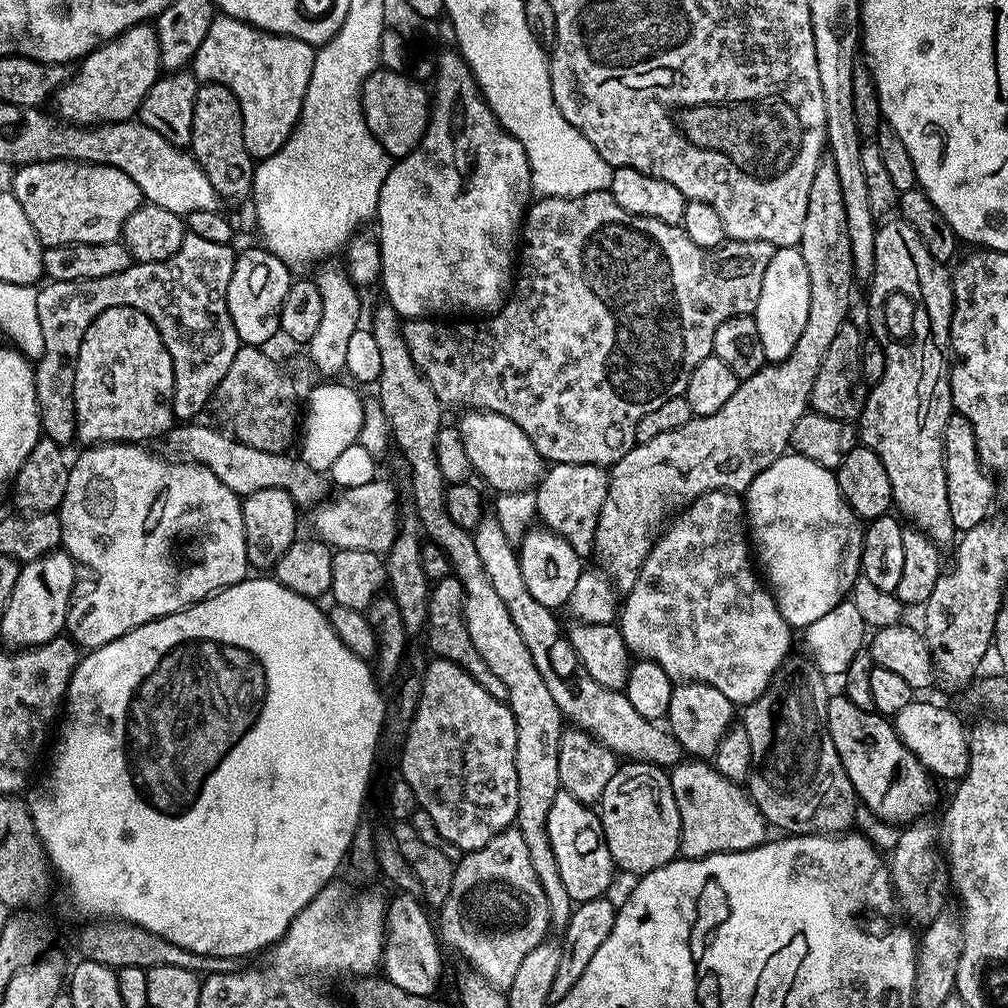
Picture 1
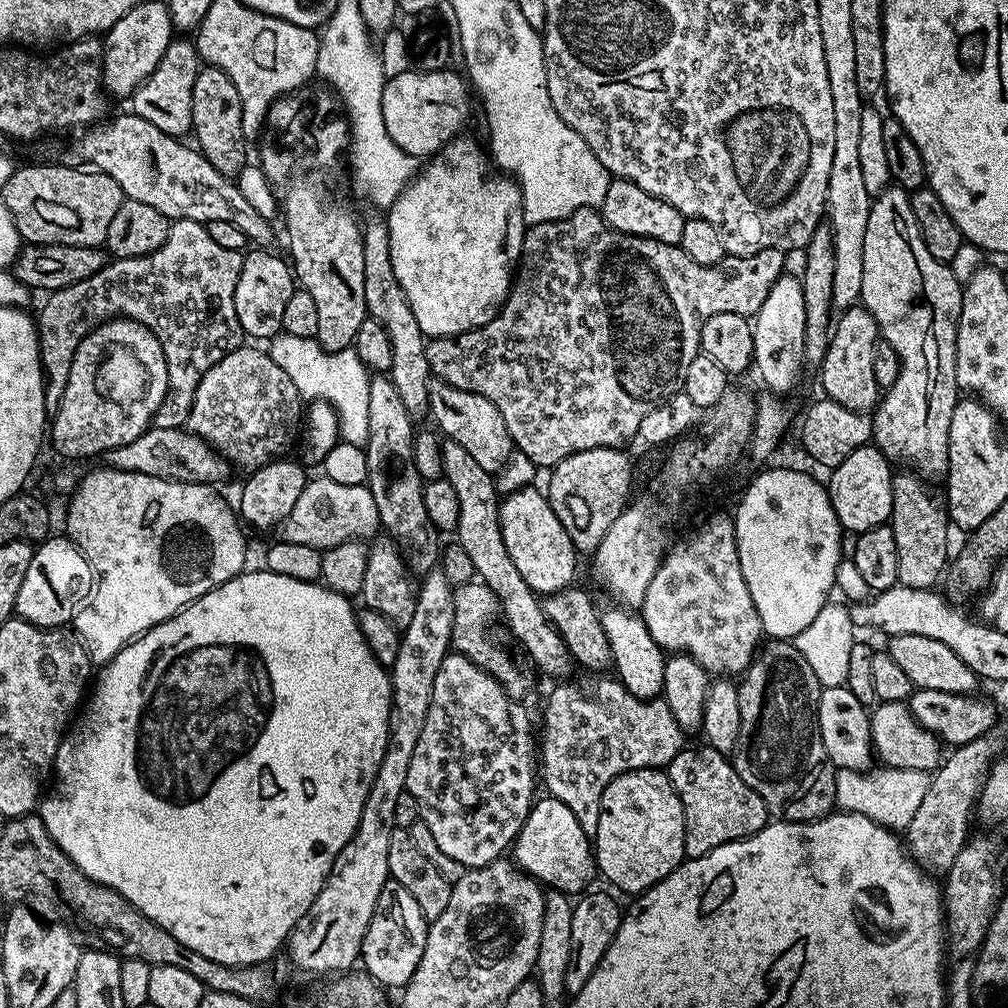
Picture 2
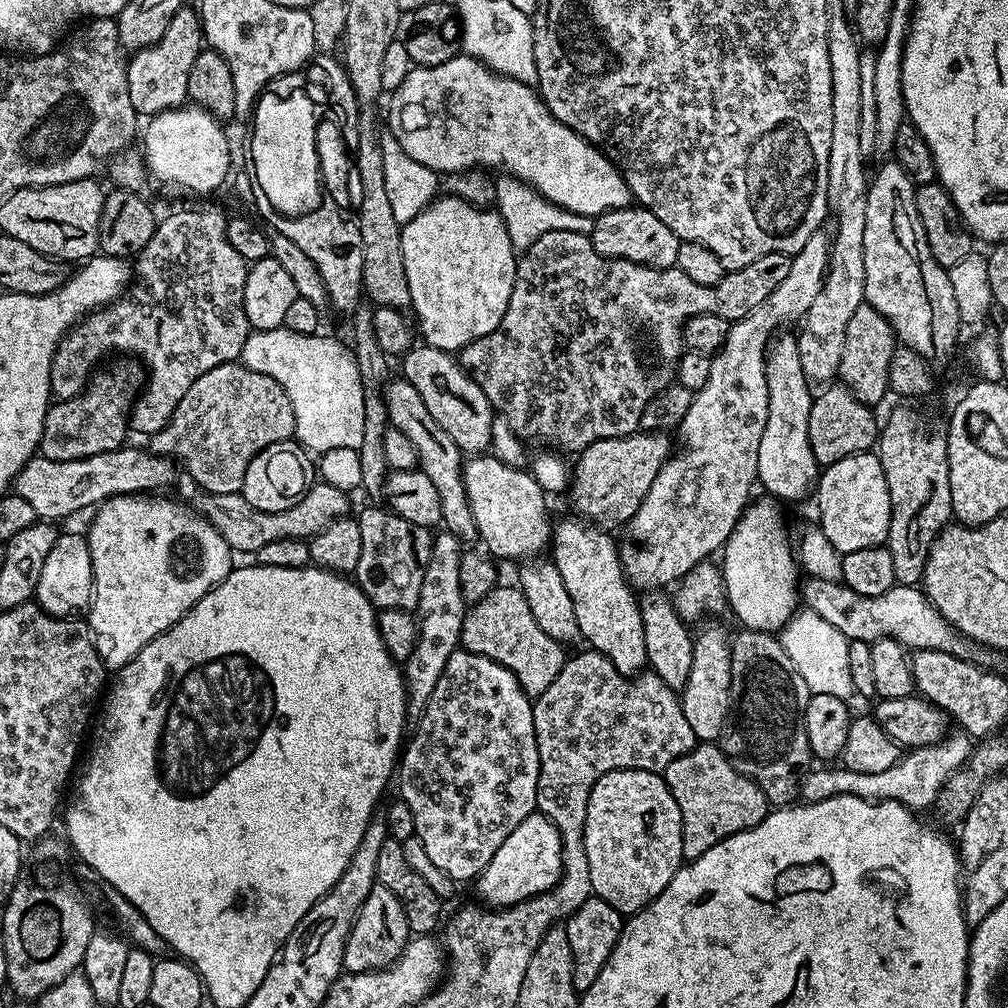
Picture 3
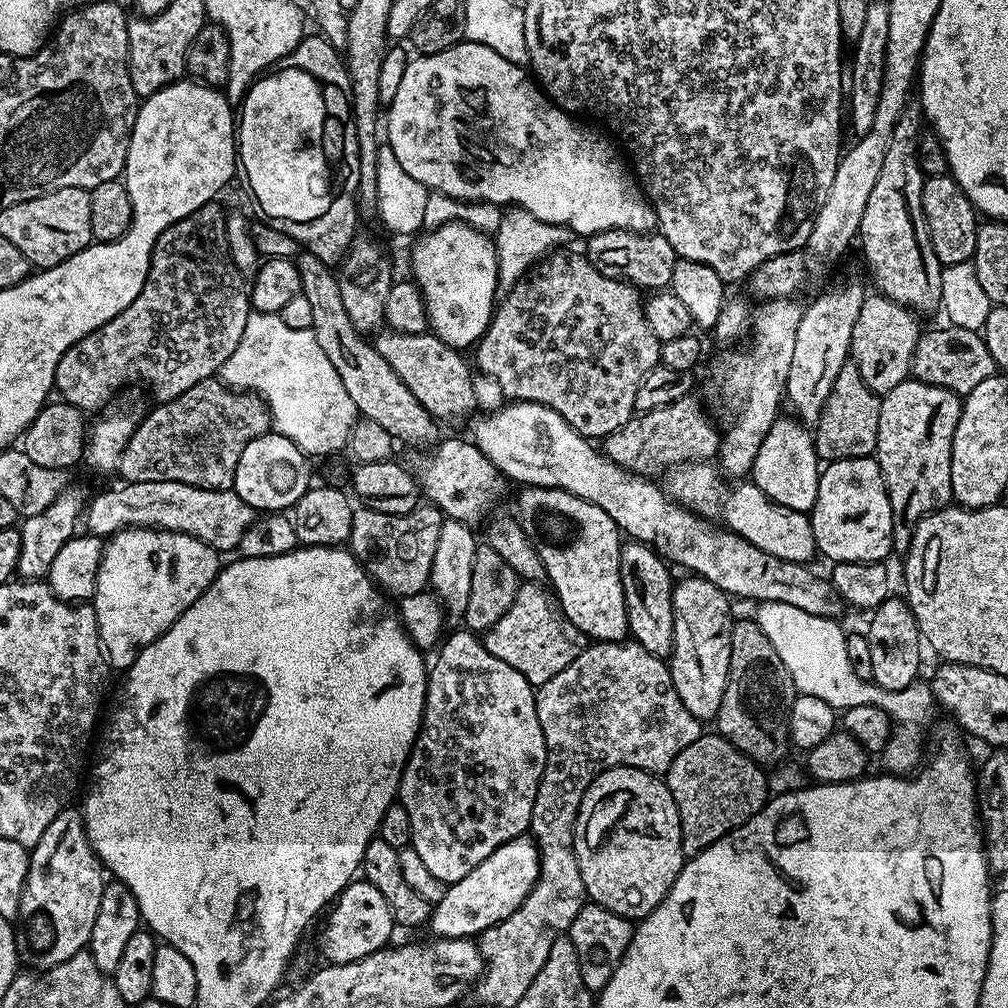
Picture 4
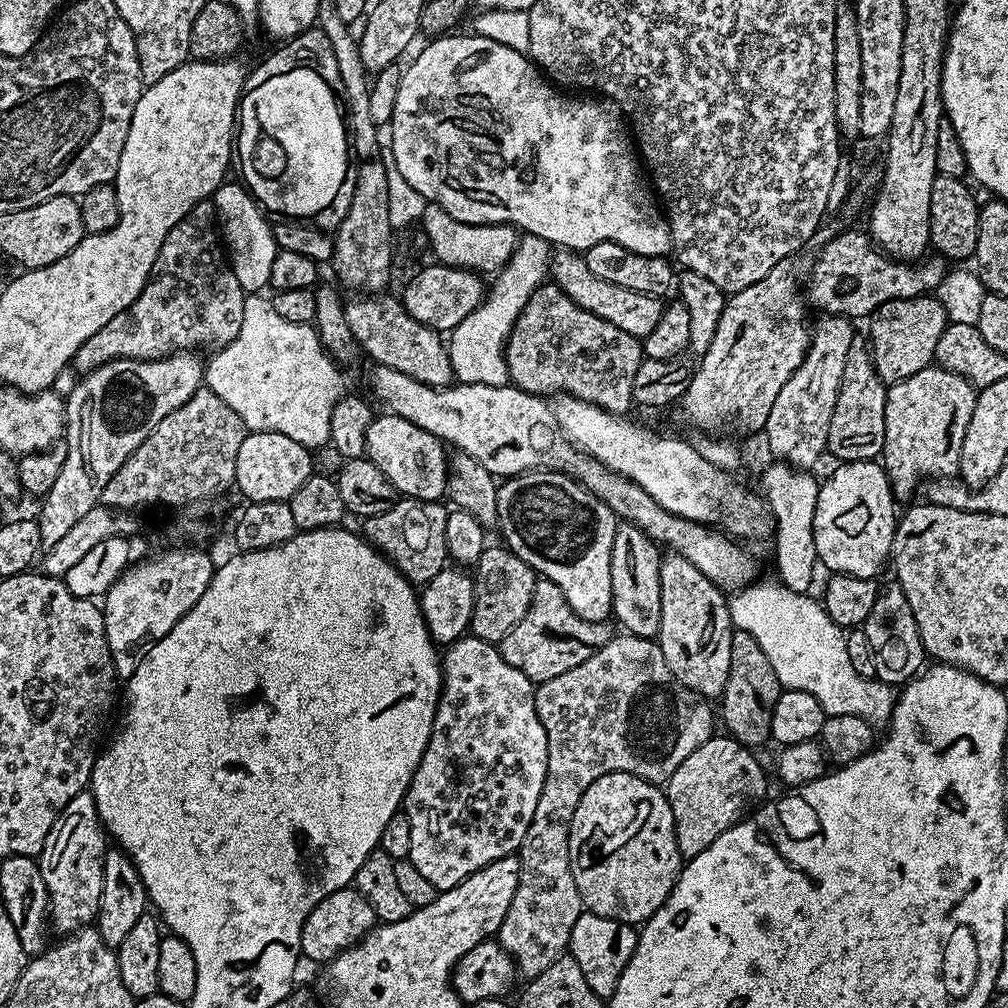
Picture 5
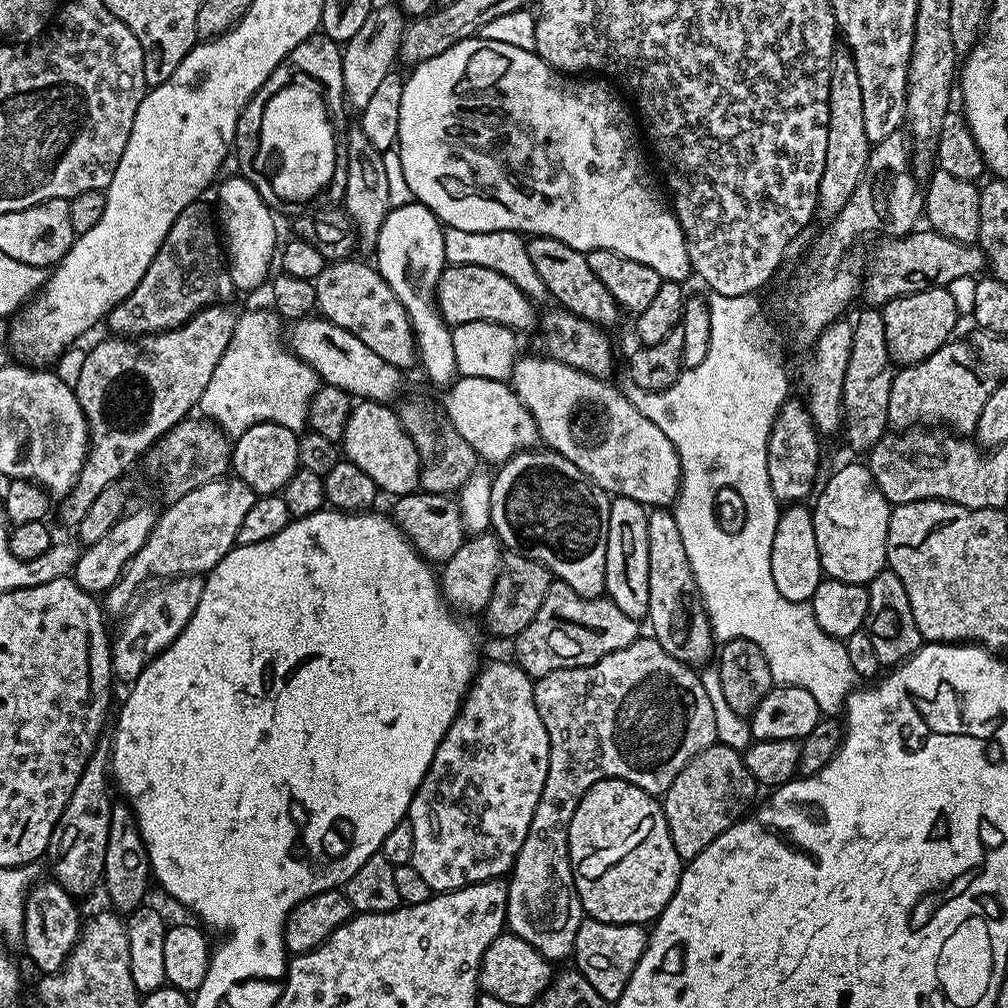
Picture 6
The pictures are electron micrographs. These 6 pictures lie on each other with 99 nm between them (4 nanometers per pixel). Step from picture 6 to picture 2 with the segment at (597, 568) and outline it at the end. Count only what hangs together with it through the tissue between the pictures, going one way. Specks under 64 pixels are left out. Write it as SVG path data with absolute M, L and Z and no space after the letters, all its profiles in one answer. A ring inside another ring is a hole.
M611 606L601 611L600 622L602 630L606 630L606 642L610 642L610 654L612 655L611 667L616 668L615 679L623 684L626 691L634 694L639 700L654 700L663 693L662 674L666 653L664 649L650 638L644 621L635 611L619 606Z

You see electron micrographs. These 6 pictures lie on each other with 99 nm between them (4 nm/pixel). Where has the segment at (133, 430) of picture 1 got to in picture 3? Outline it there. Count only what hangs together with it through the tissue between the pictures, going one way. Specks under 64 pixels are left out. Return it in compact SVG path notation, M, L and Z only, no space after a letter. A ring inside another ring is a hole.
M116 358L112 362L105 372L97 371L89 379L84 391L77 396L49 407L40 439L39 455L51 460L77 460L112 452L125 443L124 435L130 432L129 416L145 383L146 372L141 361L136 358Z

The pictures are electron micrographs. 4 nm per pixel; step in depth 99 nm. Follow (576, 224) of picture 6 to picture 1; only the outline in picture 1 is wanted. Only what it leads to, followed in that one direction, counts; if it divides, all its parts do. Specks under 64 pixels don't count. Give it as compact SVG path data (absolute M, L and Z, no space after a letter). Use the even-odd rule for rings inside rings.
M377 70L368 76L360 93L364 117L374 138L378 138L389 157L399 158L410 154L424 137L430 119L430 92L424 88L427 87L423 83L398 72Z

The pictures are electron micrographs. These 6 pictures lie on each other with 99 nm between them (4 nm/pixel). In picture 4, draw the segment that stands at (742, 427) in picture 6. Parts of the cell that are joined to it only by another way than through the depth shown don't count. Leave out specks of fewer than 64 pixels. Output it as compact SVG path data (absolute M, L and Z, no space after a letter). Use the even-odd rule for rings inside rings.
M770 600L759 605L754 613L758 626L762 626L762 634L770 638L770 646L778 650L778 658L782 658L782 666L790 670L790 678L794 682L797 693L801 696L822 698L833 710L843 710L850 706L878 706L889 716L899 729L886 743L883 755L888 756L887 771L892 774L912 774L917 771L918 764L908 760L912 752L920 756L924 748L912 743L920 736L920 728L924 728L932 720L932 685L927 679L917 678L906 690L887 692L872 683L871 680L858 678L850 667L850 657L846 655L848 641L845 629L836 625L835 619L826 616L806 614L798 606L786 606L783 600Z

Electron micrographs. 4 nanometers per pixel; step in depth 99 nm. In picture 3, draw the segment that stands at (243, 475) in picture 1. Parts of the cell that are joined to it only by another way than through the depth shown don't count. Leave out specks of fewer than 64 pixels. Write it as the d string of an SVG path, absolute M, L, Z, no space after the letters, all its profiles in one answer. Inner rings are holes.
M121 446L112 452L94 454L90 458L78 458L77 460L51 460L39 454L32 457L22 466L22 470L16 475L14 481L15 495L26 498L30 507L36 511L37 517L44 522L60 522L63 516L72 516L83 508L95 509L111 496L128 496L131 494L148 494L153 490L164 490L176 480L178 464L175 459L159 456L152 451L143 448L128 448Z

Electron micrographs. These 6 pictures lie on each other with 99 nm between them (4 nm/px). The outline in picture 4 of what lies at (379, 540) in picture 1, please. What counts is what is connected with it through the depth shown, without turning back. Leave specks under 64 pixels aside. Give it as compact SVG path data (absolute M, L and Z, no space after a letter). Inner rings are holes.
M176 481L156 482L129 482L100 493L93 501L89 501L84 516L84 526L91 535L107 538L120 531L121 528L143 527L158 528L167 532L185 532L202 542L206 542L221 554L239 549L242 542L242 534L256 523L257 513L234 490L224 491L222 489L200 489Z

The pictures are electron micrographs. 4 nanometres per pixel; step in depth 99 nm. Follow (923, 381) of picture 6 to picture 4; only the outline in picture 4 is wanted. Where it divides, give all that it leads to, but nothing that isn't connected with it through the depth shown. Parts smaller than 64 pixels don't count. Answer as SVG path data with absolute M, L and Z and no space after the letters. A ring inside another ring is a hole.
M911 378L894 386L880 401L874 458L890 498L893 553L907 553L918 522L953 503L950 462L961 403L955 392Z

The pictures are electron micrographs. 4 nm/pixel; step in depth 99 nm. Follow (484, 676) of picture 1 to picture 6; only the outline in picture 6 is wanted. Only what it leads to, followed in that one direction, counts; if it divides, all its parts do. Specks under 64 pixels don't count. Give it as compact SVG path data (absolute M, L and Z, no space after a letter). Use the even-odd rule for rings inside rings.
M553 579L546 599L534 614L534 622L515 637L515 663L523 672L539 678L563 668L585 668L598 663L606 654L625 648L641 639L641 625L630 614L622 614L618 606L607 598L582 598L566 582Z

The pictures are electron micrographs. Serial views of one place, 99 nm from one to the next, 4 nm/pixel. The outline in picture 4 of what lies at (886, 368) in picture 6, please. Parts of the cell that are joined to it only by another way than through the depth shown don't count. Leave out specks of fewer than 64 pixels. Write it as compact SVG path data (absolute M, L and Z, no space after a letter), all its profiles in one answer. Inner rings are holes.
M851 362L844 364L842 370L838 370L838 378L834 378L834 390L830 398L826 398L822 414L814 425L817 457L821 461L831 462L872 456L878 442L880 401L881 397L874 395L870 386L862 382L862 374L858 374L858 366Z

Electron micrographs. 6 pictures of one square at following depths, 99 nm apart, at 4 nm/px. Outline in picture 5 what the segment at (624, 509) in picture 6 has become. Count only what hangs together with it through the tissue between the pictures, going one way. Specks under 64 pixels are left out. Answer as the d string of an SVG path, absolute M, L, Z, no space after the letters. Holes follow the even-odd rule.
M621 523L614 534L614 550L610 554L610 582L612 583L612 616L620 619L625 633L647 640L659 637L662 626L662 590L660 589L661 549L638 526Z

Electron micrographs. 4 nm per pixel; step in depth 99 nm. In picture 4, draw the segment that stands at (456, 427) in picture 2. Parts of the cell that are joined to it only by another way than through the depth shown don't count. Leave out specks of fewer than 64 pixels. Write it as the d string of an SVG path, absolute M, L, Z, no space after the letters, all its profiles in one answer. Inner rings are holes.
M381 330L375 333L376 352L390 362L390 370L406 382L406 387L431 416L437 421L460 420L472 411L477 411L476 395L472 385L473 371L468 370L468 364L459 356L455 347L446 346L438 336L428 332L422 334L402 334L391 330Z

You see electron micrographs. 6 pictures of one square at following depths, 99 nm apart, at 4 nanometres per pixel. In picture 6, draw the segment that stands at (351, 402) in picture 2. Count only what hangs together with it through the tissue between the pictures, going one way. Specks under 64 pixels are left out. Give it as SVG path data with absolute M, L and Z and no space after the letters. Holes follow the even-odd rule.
M275 311L240 312L234 334L218 362L198 408L213 423L219 424L229 438L240 436L255 424L286 426L300 434L308 422L310 402L322 381L314 369L282 343L282 320Z

